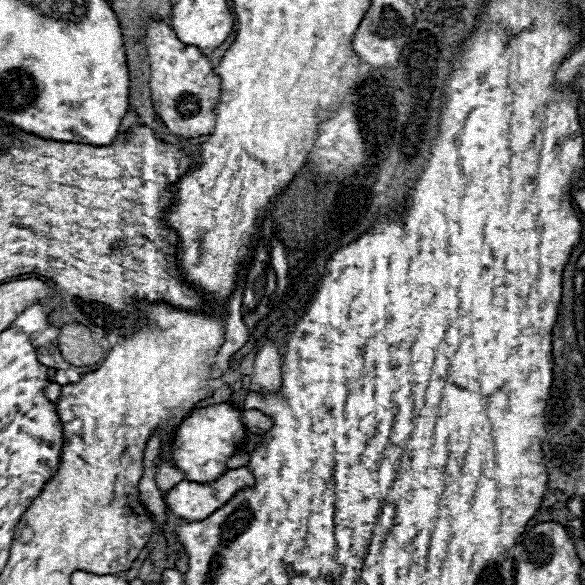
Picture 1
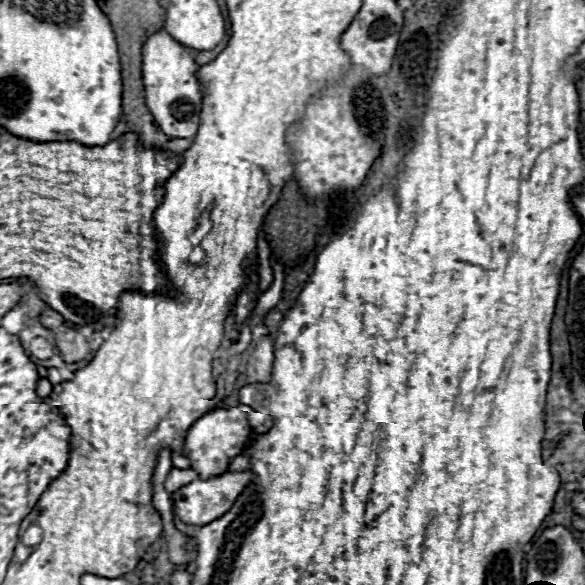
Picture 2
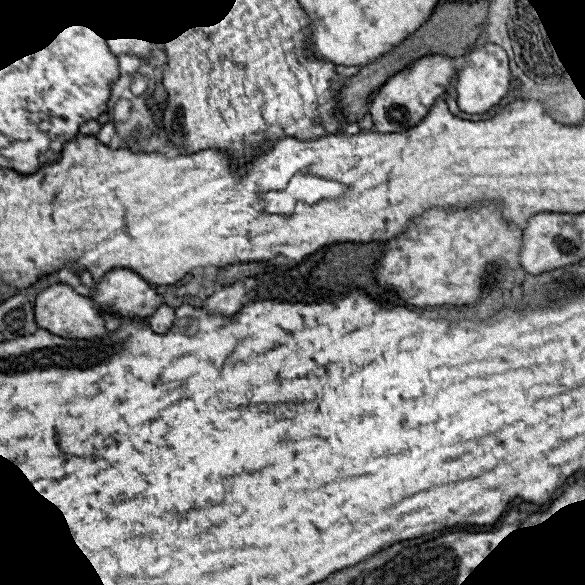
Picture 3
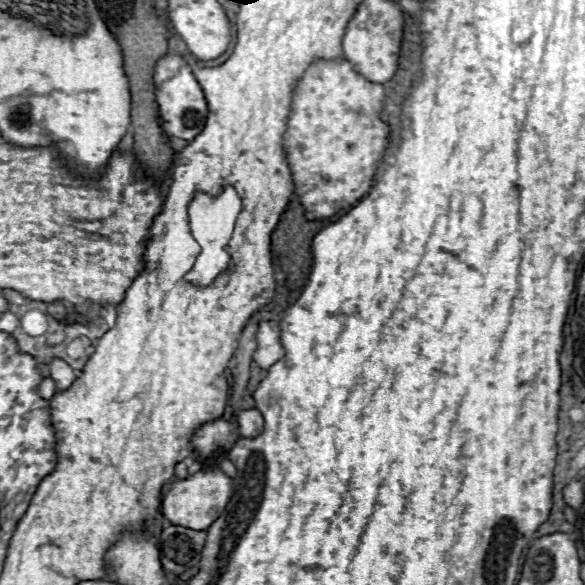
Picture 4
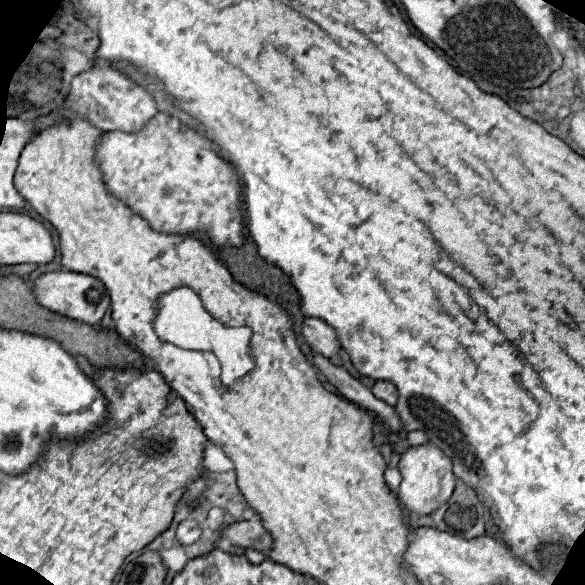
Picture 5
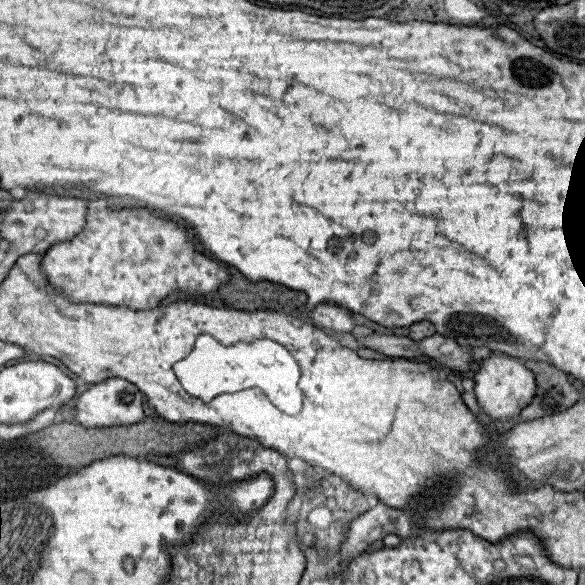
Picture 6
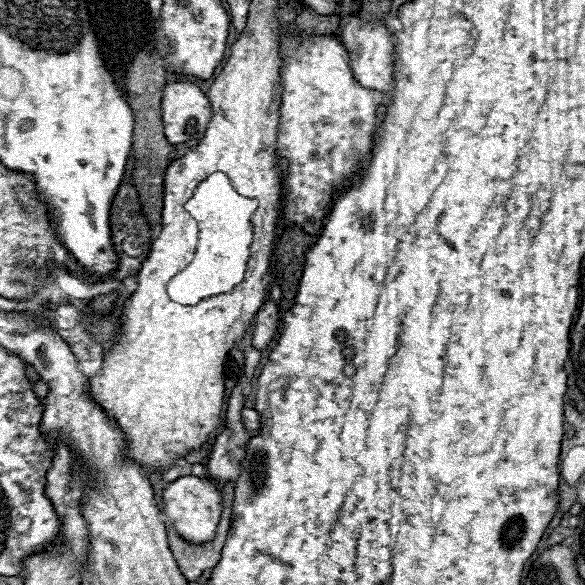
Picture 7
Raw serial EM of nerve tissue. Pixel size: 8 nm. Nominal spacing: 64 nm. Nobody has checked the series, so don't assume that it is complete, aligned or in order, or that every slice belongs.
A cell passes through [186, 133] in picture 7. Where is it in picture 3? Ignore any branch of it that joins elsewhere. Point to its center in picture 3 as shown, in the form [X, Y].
[403, 100]

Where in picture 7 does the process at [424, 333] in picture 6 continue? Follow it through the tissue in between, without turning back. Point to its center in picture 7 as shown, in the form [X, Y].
[251, 417]

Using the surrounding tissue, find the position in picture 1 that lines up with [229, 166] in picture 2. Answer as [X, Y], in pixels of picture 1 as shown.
[236, 167]

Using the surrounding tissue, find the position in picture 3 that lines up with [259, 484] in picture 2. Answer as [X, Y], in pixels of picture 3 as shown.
[107, 351]

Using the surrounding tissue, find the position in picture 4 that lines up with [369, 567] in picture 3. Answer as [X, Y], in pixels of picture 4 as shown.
[569, 362]

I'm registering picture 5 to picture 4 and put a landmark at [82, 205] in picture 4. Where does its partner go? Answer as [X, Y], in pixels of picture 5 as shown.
[112, 432]

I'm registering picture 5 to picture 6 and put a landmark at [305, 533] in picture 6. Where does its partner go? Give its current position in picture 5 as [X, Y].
[182, 506]

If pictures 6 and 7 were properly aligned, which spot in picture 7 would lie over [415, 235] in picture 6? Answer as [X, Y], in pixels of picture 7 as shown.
[348, 416]

